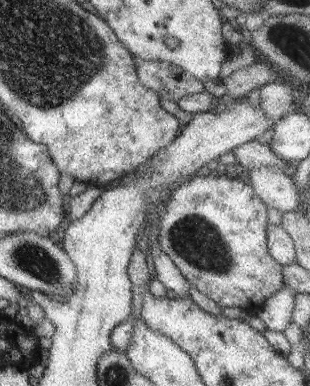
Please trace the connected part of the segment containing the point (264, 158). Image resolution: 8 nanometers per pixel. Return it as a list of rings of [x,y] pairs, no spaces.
[[[256,139],[248,140],[232,150],[237,164],[242,168],[252,170],[252,168],[276,168],[282,171],[286,163],[278,158],[266,143],[261,144]]]

